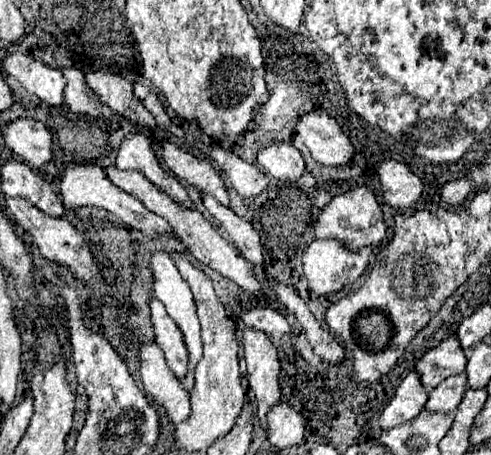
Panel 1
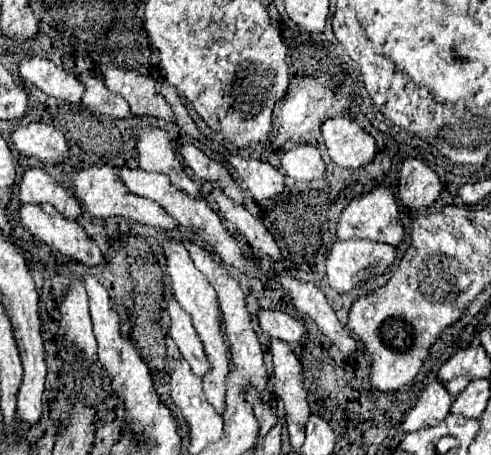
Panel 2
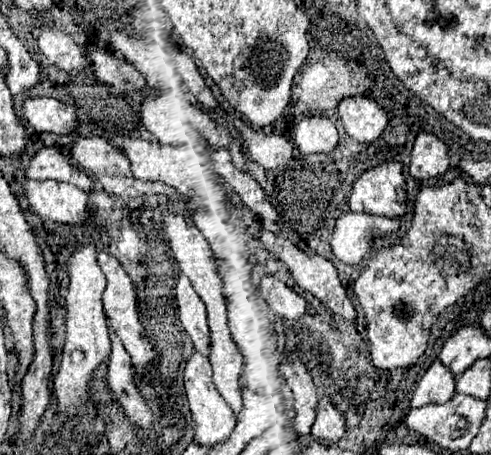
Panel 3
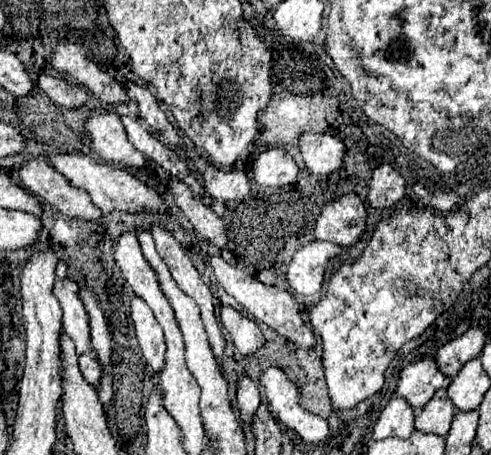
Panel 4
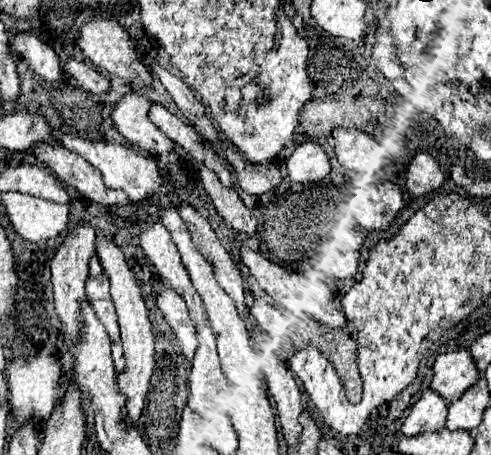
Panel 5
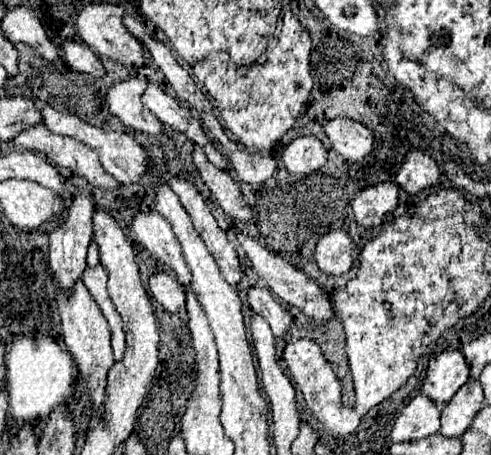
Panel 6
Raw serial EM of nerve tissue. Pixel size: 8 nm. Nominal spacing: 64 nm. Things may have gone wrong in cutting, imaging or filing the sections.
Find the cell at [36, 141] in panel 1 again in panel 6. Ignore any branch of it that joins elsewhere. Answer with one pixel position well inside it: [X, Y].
[5, 118]

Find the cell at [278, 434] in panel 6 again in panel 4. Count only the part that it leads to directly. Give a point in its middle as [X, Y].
[249, 398]

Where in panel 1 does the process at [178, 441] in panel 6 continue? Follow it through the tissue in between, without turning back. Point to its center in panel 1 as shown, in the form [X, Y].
[158, 380]

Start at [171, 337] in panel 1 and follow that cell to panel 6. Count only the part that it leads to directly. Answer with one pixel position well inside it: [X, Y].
[166, 291]

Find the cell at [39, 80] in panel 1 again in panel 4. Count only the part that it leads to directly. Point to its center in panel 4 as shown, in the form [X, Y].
[8, 72]

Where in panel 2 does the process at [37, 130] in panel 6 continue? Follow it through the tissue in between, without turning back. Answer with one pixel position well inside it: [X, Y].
[100, 188]

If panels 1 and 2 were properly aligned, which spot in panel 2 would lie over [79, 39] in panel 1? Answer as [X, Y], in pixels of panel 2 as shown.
[102, 49]

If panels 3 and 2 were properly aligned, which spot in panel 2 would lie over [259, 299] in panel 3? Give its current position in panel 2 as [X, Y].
[249, 323]

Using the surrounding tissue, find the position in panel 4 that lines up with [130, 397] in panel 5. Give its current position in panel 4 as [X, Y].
[96, 402]

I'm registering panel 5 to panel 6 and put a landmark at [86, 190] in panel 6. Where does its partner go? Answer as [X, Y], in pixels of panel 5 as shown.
[85, 199]

